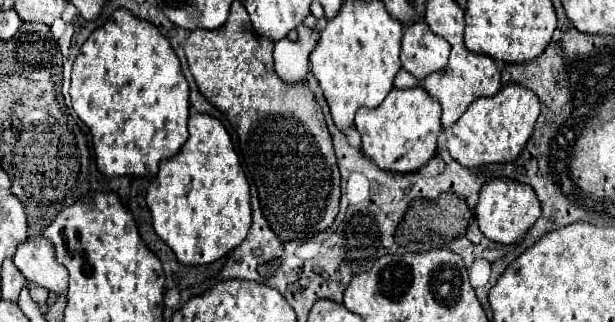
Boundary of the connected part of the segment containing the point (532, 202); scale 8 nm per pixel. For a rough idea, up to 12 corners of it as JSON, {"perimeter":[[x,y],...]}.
{"perimeter":[[485,182],[475,206],[481,232],[519,242],[539,216],[533,188]]}

